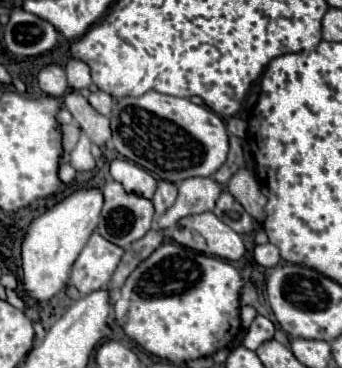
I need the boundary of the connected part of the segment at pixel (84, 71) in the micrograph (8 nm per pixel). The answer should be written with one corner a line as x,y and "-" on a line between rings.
68,60
66,64
66,78
70,90
82,90
90,86
90,68
80,60

